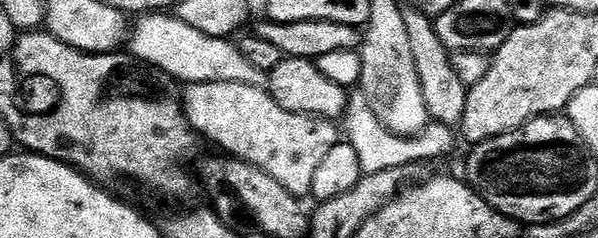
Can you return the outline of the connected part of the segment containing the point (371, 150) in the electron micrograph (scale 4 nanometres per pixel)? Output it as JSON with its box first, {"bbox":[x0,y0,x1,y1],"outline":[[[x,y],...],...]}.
{"bbox":[341,95,453,175],"outline":[[[355,95],[350,98],[349,105],[341,120],[341,133],[346,144],[355,149],[359,157],[359,165],[363,175],[375,174],[378,171],[387,171],[392,167],[412,164],[429,163],[431,159],[439,159],[449,154],[453,149],[452,128],[436,123],[426,126],[423,132],[416,137],[394,137],[388,133],[375,115],[370,111],[365,98]]]}

